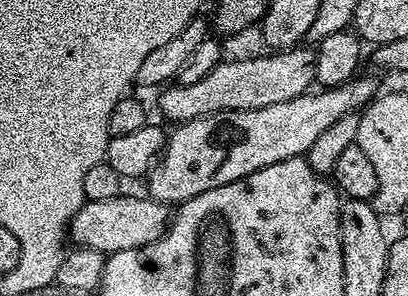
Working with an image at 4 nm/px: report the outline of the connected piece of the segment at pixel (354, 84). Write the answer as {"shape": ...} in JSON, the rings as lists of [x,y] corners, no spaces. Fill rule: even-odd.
{"shape":[[[355,77],[341,87],[317,89],[291,101],[279,101],[279,105],[263,105],[263,109],[246,111],[220,111],[174,126],[173,135],[171,131],[163,154],[153,164],[147,176],[148,198],[156,199],[157,202],[166,205],[180,205],[199,193],[207,193],[207,189],[219,189],[219,185],[227,185],[259,169],[267,169],[267,165],[275,165],[275,161],[287,161],[304,156],[305,152],[311,149],[311,141],[316,141],[327,128],[335,125],[339,117],[360,112],[373,102],[375,98],[373,83],[369,79],[361,78]]]}

